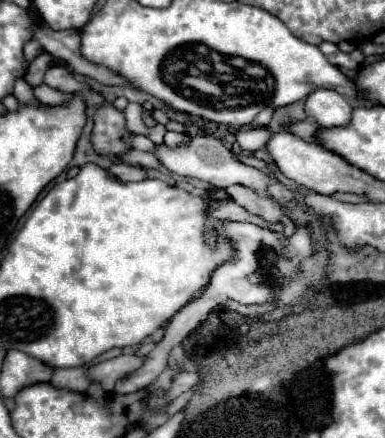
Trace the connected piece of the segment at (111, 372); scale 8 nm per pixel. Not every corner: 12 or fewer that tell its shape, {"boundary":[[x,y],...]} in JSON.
{"boundary":[[118,355],[88,369],[106,391],[136,371],[146,357]]}

